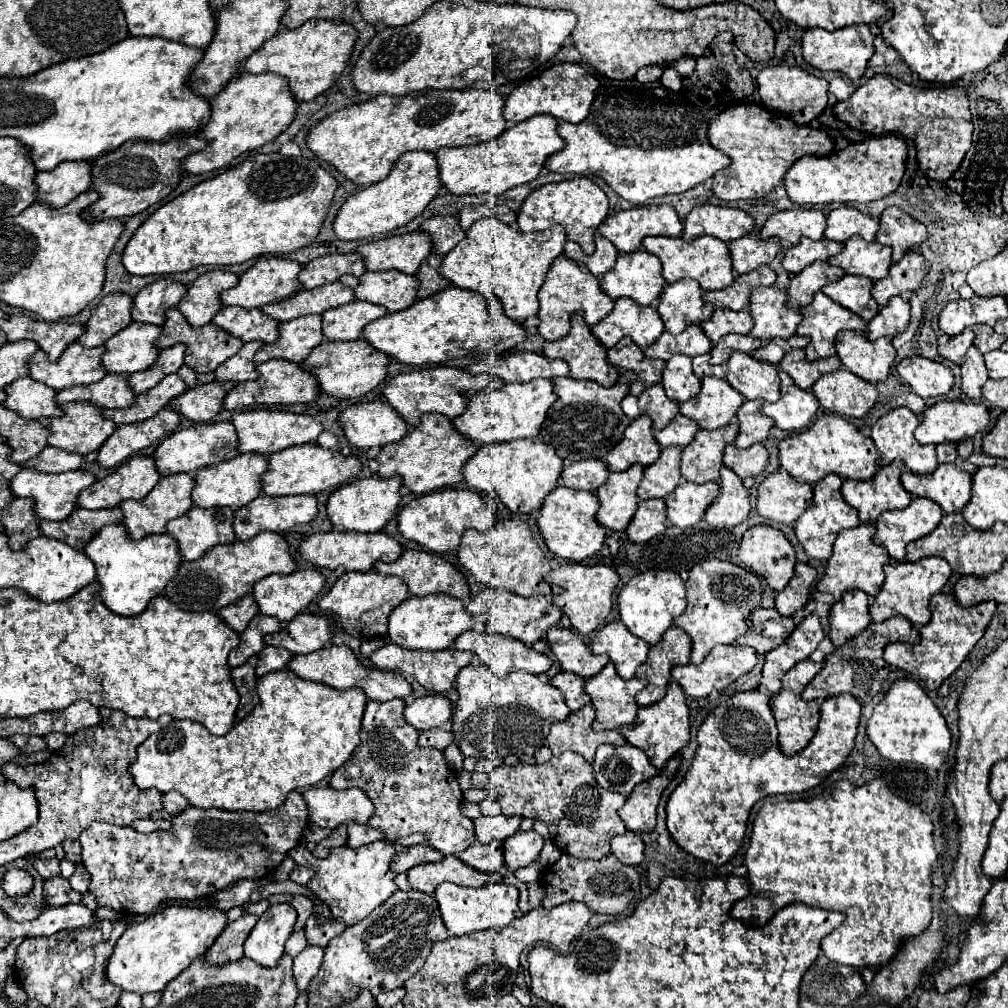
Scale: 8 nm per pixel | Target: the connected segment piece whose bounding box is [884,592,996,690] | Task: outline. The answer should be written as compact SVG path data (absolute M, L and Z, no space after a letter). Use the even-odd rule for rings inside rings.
M938 592L930 600L930 610L932 610L932 620L926 626L922 626L920 642L914 646L892 642L884 648L884 660L890 666L896 666L908 674L914 674L928 690L936 690L948 676L952 676L960 668L960 664L968 658L968 654L978 644L978 640L984 636L996 612L996 604L994 600L988 600L988 602L964 608L956 602L952 594Z

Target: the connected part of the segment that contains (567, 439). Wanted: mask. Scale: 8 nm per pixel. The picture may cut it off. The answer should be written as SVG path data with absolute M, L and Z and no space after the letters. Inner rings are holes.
M624 372L622 380L614 386L606 388L592 380L576 380L576 378L558 378L552 380L558 400L552 404L546 422L542 424L540 440L552 444L564 460L578 462L588 458L604 460L606 454L622 440L624 428L630 424L630 418L620 408L624 396L630 394L630 384L636 380L634 372Z

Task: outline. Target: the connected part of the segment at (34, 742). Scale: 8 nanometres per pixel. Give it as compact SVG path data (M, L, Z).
M12 736L10 738L24 754L32 754L32 752L40 752L40 750L46 750L48 744L46 744L46 738L42 736Z

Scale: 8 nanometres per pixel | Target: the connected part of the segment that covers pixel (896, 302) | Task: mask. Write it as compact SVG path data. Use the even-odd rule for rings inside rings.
M892 296L888 306L880 308L878 316L868 322L868 338L876 340L880 336L894 338L896 334L904 332L908 328L910 320L910 304L902 300L902 296Z

